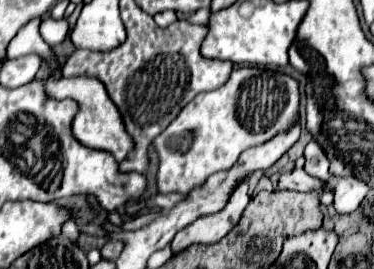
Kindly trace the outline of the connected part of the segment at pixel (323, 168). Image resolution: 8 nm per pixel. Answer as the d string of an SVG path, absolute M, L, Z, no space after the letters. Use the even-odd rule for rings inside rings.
M315 139L305 147L305 167L303 167L309 175L329 181L329 163L327 163L327 155L323 155L323 149L315 143Z

